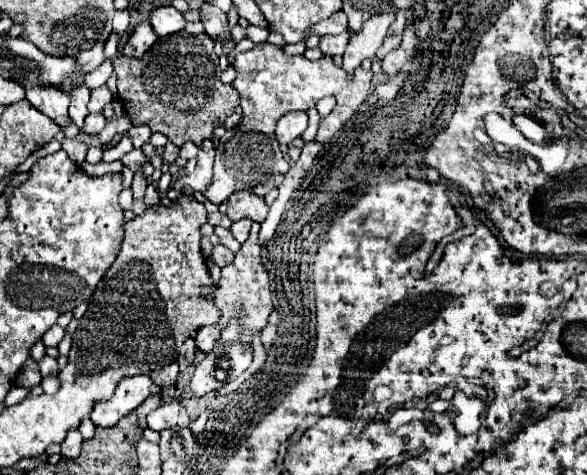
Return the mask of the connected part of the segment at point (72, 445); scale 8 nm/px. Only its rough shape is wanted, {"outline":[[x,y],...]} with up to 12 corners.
{"outline":[[77,429],[67,433],[61,443],[63,457],[81,453],[83,437]]}

